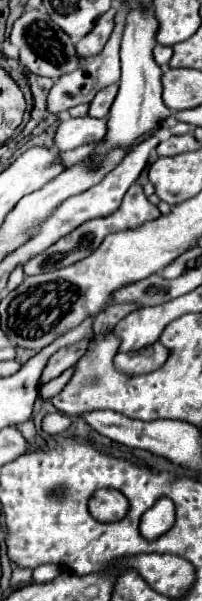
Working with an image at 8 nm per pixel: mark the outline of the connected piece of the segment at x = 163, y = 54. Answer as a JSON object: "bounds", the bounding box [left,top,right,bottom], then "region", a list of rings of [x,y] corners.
{"bounds":[154,45,172,65],"region":[[[156,45],[154,47],[154,59],[158,65],[166,65],[172,57],[172,47],[166,47],[166,45]]]}

